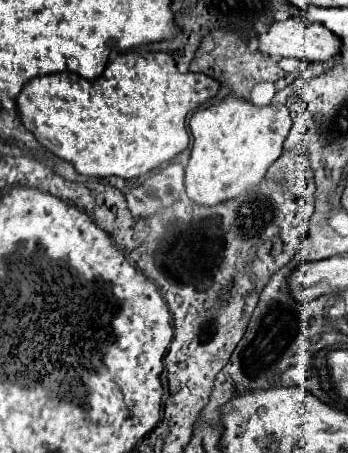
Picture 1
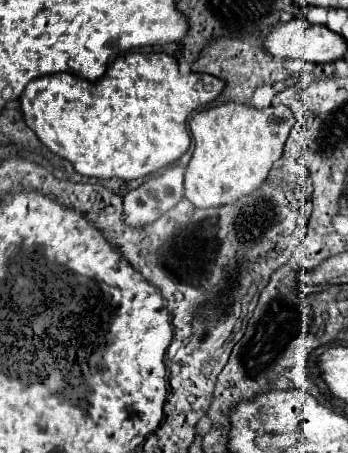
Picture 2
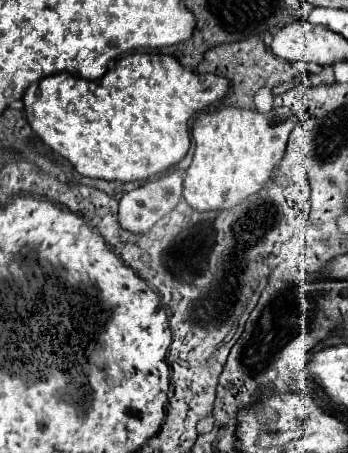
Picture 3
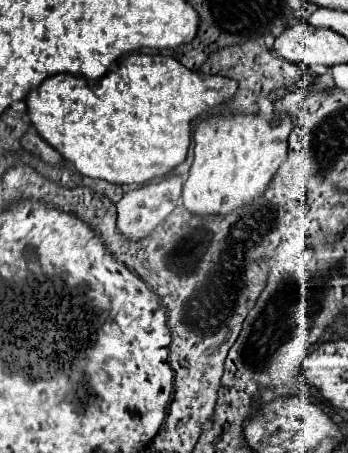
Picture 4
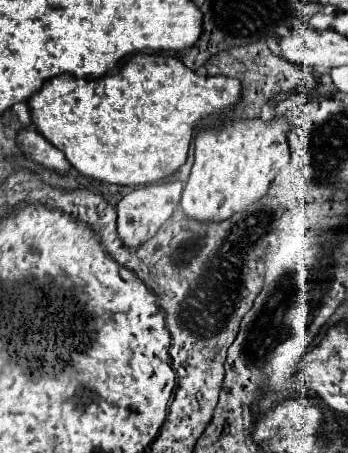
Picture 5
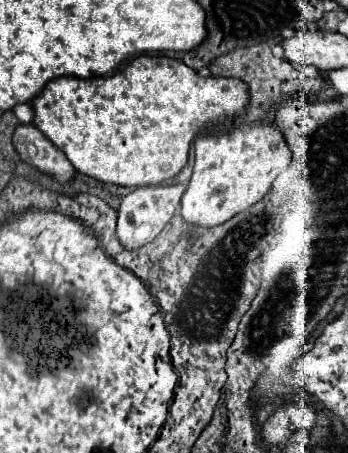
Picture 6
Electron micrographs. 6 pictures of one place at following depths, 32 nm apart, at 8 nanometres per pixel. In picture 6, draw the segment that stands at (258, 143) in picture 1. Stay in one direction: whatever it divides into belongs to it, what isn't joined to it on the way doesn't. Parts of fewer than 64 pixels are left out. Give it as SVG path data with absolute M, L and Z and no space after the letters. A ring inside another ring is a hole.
M250 124L230 130L228 134L200 136L196 140L196 164L192 180L182 196L180 214L188 224L214 228L236 214L260 202L276 176L292 162L292 152L276 124Z

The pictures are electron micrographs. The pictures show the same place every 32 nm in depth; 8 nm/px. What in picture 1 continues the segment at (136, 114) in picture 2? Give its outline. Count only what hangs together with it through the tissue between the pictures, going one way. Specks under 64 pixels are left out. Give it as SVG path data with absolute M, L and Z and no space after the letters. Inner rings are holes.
M124 52L120 56L116 56L104 70L104 74L96 80L86 80L74 72L62 72L62 74L48 74L48 76L40 76L36 80L30 80L22 92L18 94L16 98L16 104L18 104L18 110L20 110L20 116L22 116L22 124L36 136L36 140L46 146L52 154L56 154L58 158L62 160L68 160L74 164L76 172L84 174L84 176L96 176L96 178L110 178L110 176L118 176L118 178L124 178L124 180L134 180L134 178L140 178L152 170L156 170L158 166L170 162L172 158L176 158L180 152L186 150L190 138L188 138L188 132L186 132L186 116L196 110L198 106L202 106L204 102L208 102L210 98L214 98L220 90L220 82L218 80L212 80L210 76L204 76L204 74L192 74L192 72L186 72L186 74L180 74L178 68L176 68L176 62L170 54L166 52Z

